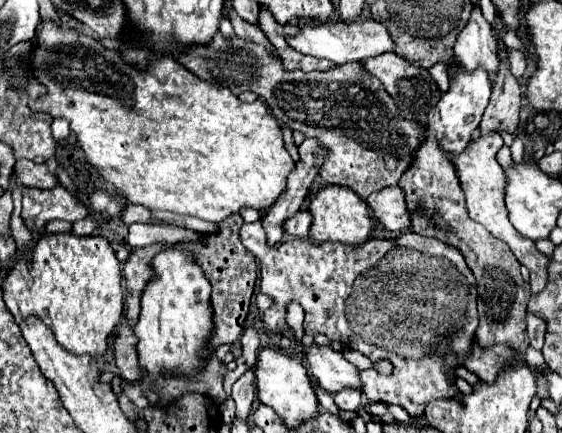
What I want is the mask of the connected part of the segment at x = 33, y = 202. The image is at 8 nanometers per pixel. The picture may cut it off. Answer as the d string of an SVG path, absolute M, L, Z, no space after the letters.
M62 185L60 187L54 187L52 191L48 189L36 189L36 187L24 187L22 189L22 219L26 225L32 225L34 221L34 229L32 231L44 231L46 229L46 223L54 221L54 219L64 219L64 221L78 221L78 219L84 219L88 215L88 209L82 201L78 201L68 189L64 189Z

